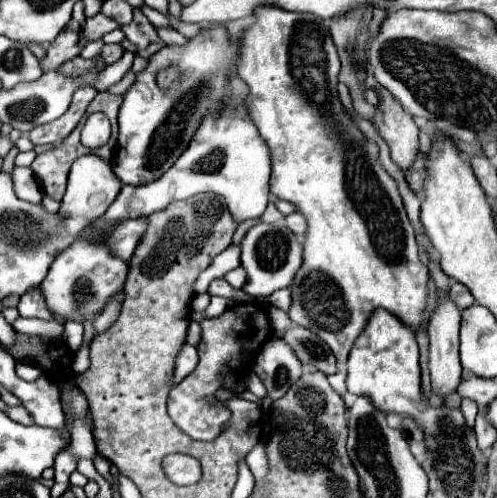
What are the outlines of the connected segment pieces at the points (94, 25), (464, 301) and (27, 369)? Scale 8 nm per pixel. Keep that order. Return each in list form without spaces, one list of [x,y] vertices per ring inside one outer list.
[[[97,14],[93,18],[87,18],[87,22],[83,26],[83,36],[85,36],[85,40],[95,42],[95,40],[101,40],[103,34],[107,34],[115,28],[119,28],[117,22],[111,22],[111,18],[103,18],[103,14]]]
[[[459,282],[451,284],[449,298],[457,304],[457,308],[459,308],[459,310],[465,310],[465,308],[469,308],[469,306],[475,302],[475,298],[471,298],[471,292],[469,292],[463,284],[459,284]]]
[[[29,360],[27,362],[17,362],[15,372],[17,372],[19,378],[29,380],[29,382],[33,382],[33,380],[37,380],[41,376],[41,368],[35,362],[29,362]]]

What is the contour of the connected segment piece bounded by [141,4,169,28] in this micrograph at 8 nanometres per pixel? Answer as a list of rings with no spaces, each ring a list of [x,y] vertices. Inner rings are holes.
[[[141,6],[141,12],[149,18],[149,22],[155,26],[155,28],[159,28],[159,26],[169,26],[169,22],[167,22],[167,18],[165,18],[165,14],[161,14],[161,12],[157,12],[157,10],[153,10],[153,8],[149,8],[149,6]]]

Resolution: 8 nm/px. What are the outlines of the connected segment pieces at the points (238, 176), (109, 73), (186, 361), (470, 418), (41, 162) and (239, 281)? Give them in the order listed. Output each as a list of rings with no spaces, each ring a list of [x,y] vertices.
[[[227,104],[227,110],[223,110],[223,114],[209,114],[209,118],[205,118],[201,122],[199,130],[195,132],[195,136],[191,140],[191,146],[183,152],[183,156],[179,156],[175,166],[171,166],[171,170],[167,170],[167,174],[163,174],[163,178],[157,178],[155,182],[139,186],[139,188],[123,186],[119,196],[115,198],[115,202],[109,206],[109,210],[95,222],[95,228],[105,230],[105,228],[111,228],[125,218],[149,216],[155,210],[167,208],[175,200],[187,200],[187,198],[191,198],[199,192],[205,192],[205,190],[223,196],[233,220],[237,224],[241,224],[245,220],[259,218],[265,212],[267,202],[269,202],[269,178],[271,178],[271,154],[269,154],[267,142],[263,142],[263,138],[255,130],[255,124],[247,118],[247,108],[231,110]]]
[[[125,52],[123,58],[121,58],[117,64],[112,64],[100,72],[92,86],[98,92],[107,91],[110,86],[121,80],[125,75],[125,72],[131,68],[133,58],[135,58],[133,52]]]
[[[185,344],[183,350],[179,352],[177,364],[175,364],[175,376],[173,376],[173,384],[179,384],[187,374],[193,372],[193,368],[197,366],[199,356],[197,356],[197,348]]]
[[[463,400],[463,404],[461,404],[461,412],[463,412],[463,416],[465,416],[465,422],[467,422],[467,426],[469,428],[473,428],[473,424],[475,424],[475,416],[477,416],[477,404],[473,404],[471,400]]]
[[[83,122],[59,146],[55,146],[43,154],[37,154],[37,158],[31,164],[37,180],[43,184],[43,190],[55,200],[61,200],[65,194],[67,174],[69,174],[73,160],[83,154],[89,154],[93,150],[79,142],[81,128],[83,128]]]
[[[229,270],[227,274],[225,274],[225,280],[235,288],[235,290],[239,290],[239,288],[243,288],[243,284],[245,284],[245,278],[247,278],[247,274],[245,274],[245,270]]]

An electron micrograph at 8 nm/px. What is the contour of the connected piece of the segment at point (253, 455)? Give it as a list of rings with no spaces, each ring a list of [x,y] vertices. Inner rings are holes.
[[[257,442],[255,448],[247,454],[247,464],[255,476],[255,482],[263,482],[263,478],[267,474],[267,458],[265,458],[265,450],[263,450],[261,442]]]

